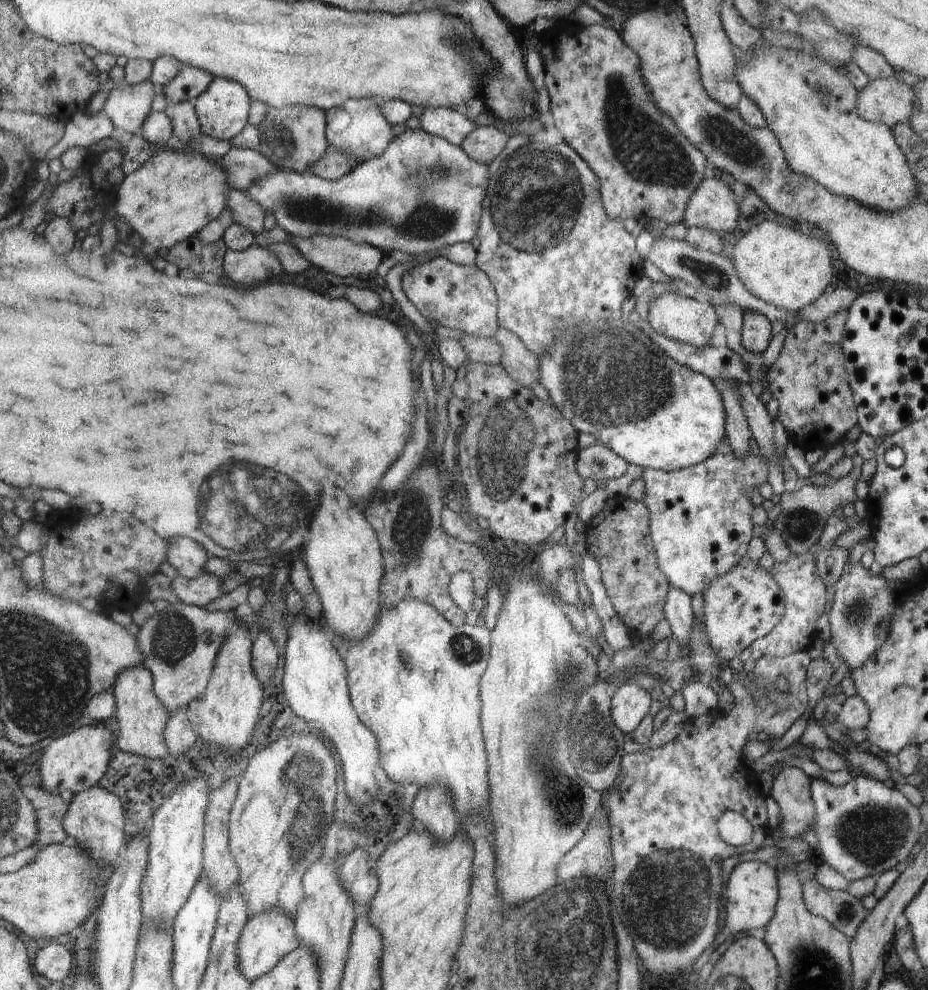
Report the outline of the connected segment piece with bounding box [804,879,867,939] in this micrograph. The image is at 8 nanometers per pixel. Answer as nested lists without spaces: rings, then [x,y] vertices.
[[[815,879],[808,880],[804,884],[804,900],[810,912],[818,917],[824,918],[829,924],[834,925],[838,930],[852,939],[857,935],[857,929],[866,917],[866,910],[862,906],[860,899],[851,896],[848,891],[838,891],[824,888]]]

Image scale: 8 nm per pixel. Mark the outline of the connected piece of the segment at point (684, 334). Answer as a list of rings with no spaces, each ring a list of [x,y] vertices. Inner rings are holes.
[[[666,292],[654,300],[650,305],[648,320],[657,334],[690,344],[699,350],[708,347],[718,324],[716,312],[710,302],[696,302],[695,299],[684,298],[684,295],[678,292]]]

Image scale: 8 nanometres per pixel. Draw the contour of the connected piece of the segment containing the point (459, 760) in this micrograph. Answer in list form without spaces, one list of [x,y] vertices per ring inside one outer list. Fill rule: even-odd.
[[[406,598],[402,604],[378,612],[376,628],[366,640],[348,640],[334,632],[334,644],[350,668],[350,696],[361,720],[377,735],[382,749],[382,770],[392,782],[424,788],[447,789],[454,800],[454,810],[462,816],[488,812],[490,784],[486,784],[486,750],[480,730],[479,685],[487,670],[491,650],[491,632],[485,626],[452,625],[439,610],[417,599]],[[464,776],[468,808],[464,808]]]

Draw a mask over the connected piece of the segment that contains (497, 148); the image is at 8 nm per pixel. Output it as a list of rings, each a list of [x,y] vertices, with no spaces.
[[[478,126],[461,145],[469,157],[477,162],[490,164],[504,151],[512,136],[494,126]]]

